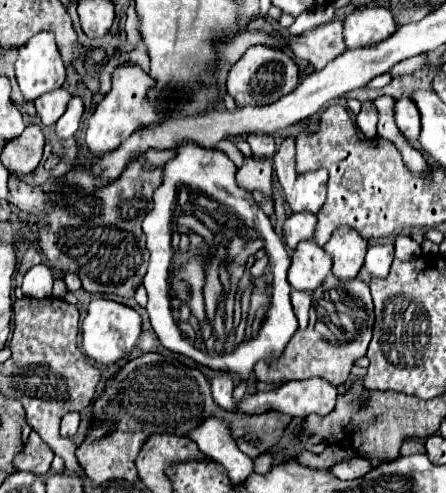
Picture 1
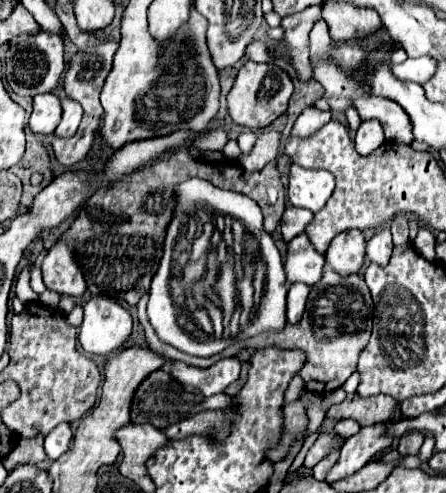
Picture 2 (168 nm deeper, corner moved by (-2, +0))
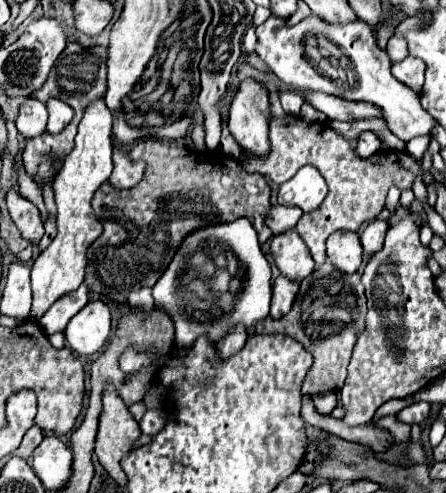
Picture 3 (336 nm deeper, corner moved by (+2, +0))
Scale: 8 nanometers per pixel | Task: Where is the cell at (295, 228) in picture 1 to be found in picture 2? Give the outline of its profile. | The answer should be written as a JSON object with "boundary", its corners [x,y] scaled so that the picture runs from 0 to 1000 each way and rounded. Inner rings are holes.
{"boundary":[[[646,418],[641,430],[632,434],[632,446],[628,446],[628,467],[632,467],[632,483],[637,491],[650,491],[659,479],[677,475],[686,454],[704,442],[704,434],[695,426],[677,426],[677,422],[659,422],[659,418]]]}

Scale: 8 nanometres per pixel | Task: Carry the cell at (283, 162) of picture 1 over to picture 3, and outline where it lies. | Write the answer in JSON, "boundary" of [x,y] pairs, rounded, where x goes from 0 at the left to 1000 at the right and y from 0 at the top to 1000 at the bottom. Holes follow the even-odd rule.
{"boundary":[[[677,337],[659,361],[628,377],[623,410],[637,418],[668,418],[682,430],[695,430],[722,414],[731,389],[731,365],[713,349],[713,341]]]}

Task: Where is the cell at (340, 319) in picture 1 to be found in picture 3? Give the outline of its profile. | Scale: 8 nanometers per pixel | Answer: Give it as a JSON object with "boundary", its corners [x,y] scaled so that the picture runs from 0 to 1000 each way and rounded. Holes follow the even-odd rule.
{"boundary":[[[726,531],[686,568],[673,572],[659,625],[632,641],[632,649],[596,645],[574,657],[578,677],[646,677],[668,690],[700,722],[704,738],[677,775],[677,799],[704,803],[722,795],[758,795],[776,771],[776,742],[785,734],[794,698],[816,669],[821,645],[821,600],[807,572],[807,556],[776,556]]]}

